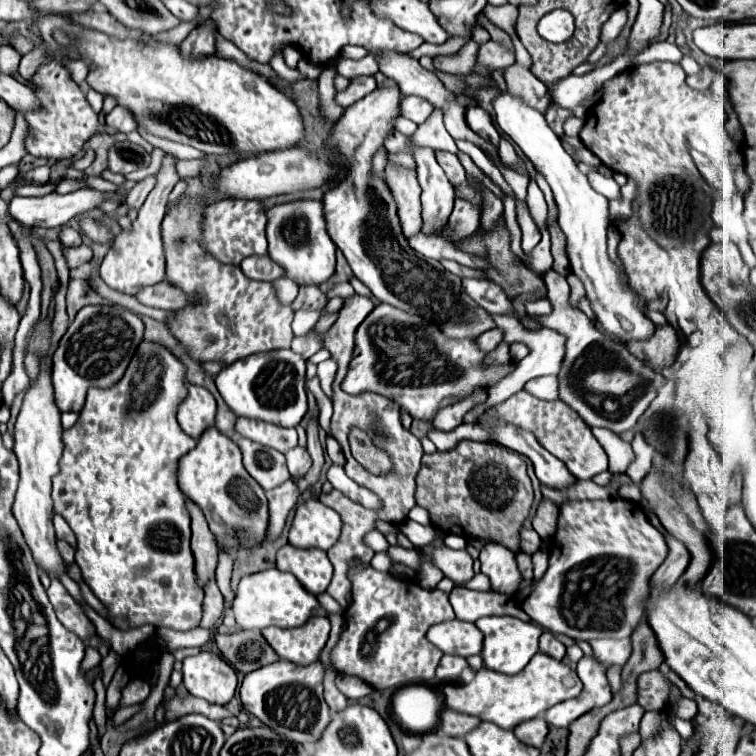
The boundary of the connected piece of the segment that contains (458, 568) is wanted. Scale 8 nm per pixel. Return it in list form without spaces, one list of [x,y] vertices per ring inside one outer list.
[[[422,546],[418,548],[424,556],[428,556],[436,568],[444,572],[454,584],[462,584],[474,576],[472,558],[466,550],[452,550],[448,546]]]

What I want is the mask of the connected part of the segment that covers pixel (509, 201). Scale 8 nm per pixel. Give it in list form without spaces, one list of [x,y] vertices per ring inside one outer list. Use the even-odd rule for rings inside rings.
[[[502,194],[502,202],[504,202],[504,214],[506,214],[506,224],[512,232],[512,252],[522,260],[526,259],[522,248],[520,248],[520,226],[516,222],[516,204],[514,198],[510,194]]]

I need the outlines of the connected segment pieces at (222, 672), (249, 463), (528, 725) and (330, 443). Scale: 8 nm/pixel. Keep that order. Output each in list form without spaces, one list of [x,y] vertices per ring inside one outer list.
[[[200,652],[198,656],[186,658],[182,674],[186,690],[210,704],[228,704],[238,688],[236,670],[214,652]]]
[[[240,438],[238,446],[244,456],[244,468],[264,490],[272,490],[292,478],[286,468],[286,456],[282,452],[248,438]]]
[[[542,716],[538,718],[532,718],[532,720],[526,720],[522,724],[518,724],[514,728],[514,734],[518,736],[518,740],[522,740],[524,744],[528,746],[534,746],[534,748],[540,748],[548,736],[548,724],[544,722]]]
[[[331,436],[327,437],[326,440],[326,450],[327,454],[331,458],[334,464],[339,466],[344,466],[346,459],[342,453],[339,443]]]

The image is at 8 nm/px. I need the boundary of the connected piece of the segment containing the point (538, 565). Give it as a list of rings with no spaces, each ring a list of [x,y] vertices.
[[[536,552],[536,554],[532,554],[532,560],[534,560],[534,572],[538,574],[538,576],[534,576],[534,580],[540,580],[548,568],[548,554]]]

